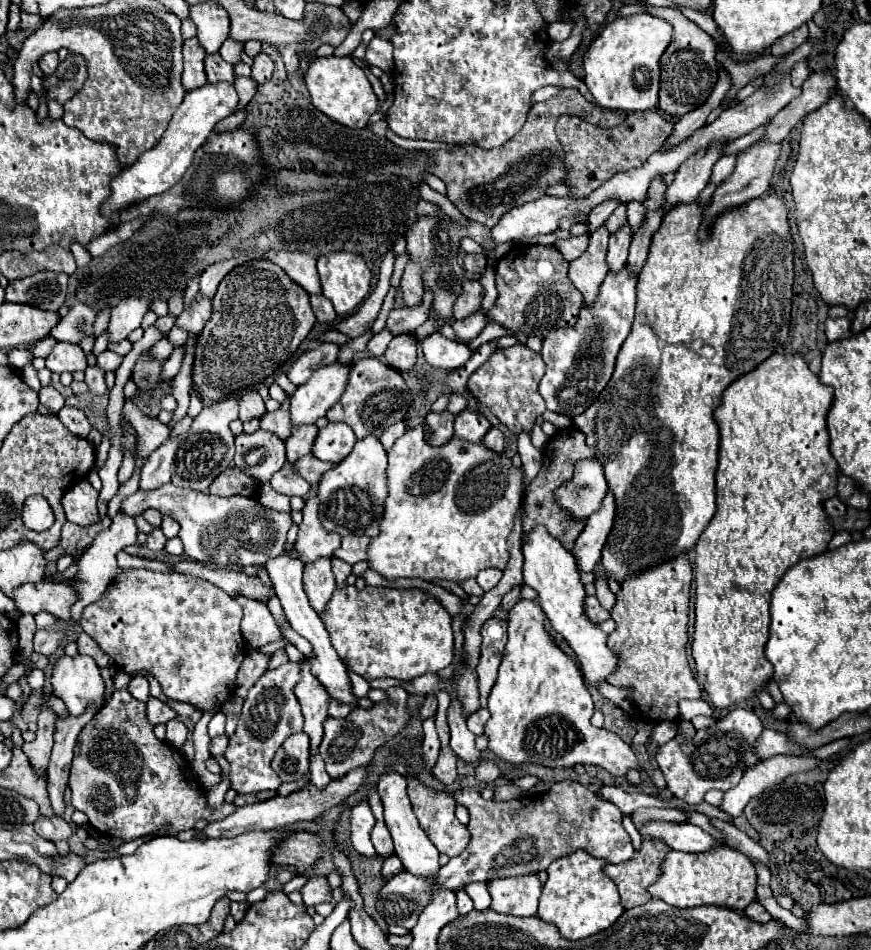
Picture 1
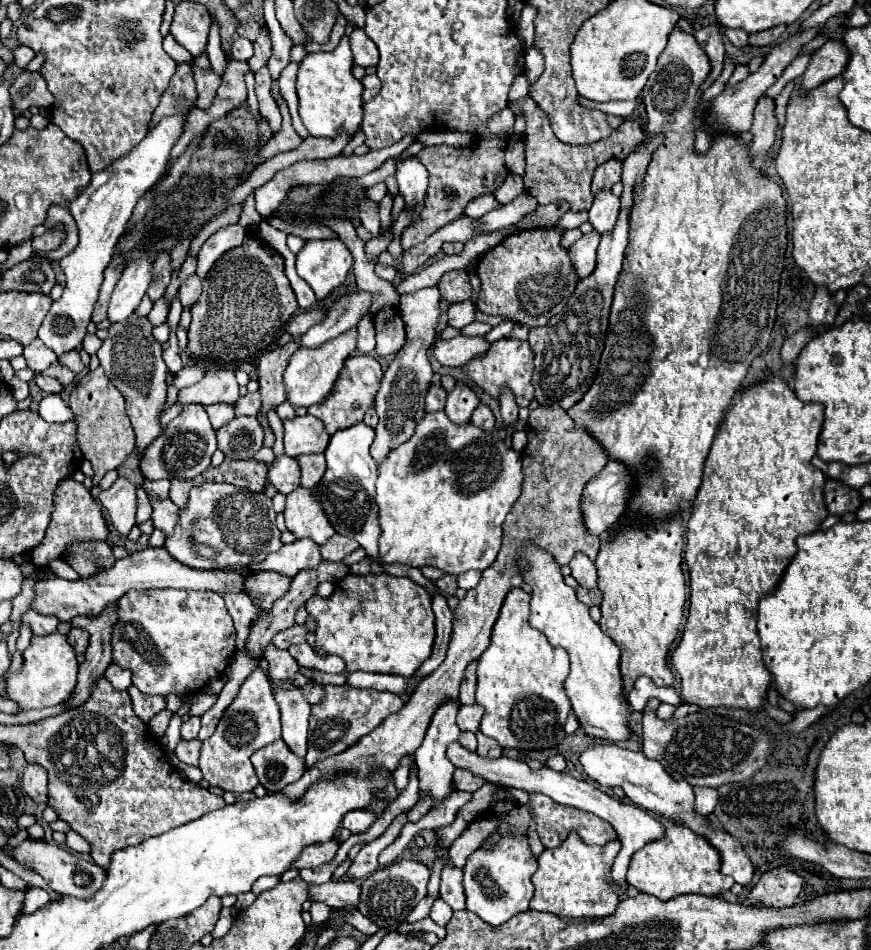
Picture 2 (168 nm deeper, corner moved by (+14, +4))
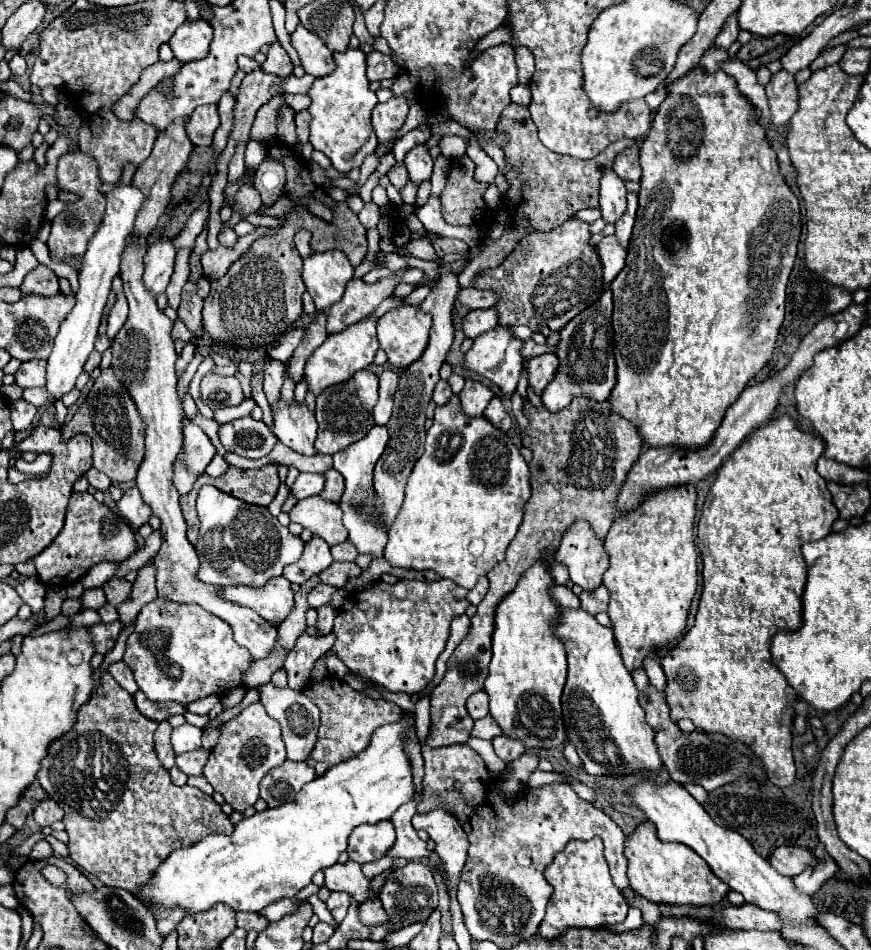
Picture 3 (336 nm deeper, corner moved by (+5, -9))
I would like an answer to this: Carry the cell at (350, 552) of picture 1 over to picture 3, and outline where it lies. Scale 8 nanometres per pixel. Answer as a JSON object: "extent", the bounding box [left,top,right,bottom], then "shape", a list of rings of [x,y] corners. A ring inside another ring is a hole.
{"extent":[331,539,359,561],"shape":[[[347,539],[343,543],[337,543],[331,547],[331,553],[333,553],[333,559],[335,561],[355,561],[355,557],[359,555],[357,549],[353,547],[353,543]]]}

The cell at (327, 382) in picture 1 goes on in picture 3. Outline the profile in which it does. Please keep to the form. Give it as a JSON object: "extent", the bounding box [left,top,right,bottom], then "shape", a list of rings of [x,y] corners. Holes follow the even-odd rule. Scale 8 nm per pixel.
{"extent":[305,317,379,395],"shape":[[[371,317],[371,319],[363,319],[359,323],[349,325],[341,333],[329,335],[327,341],[319,349],[313,351],[313,355],[309,357],[309,363],[305,365],[305,379],[309,383],[309,391],[319,395],[325,387],[343,383],[343,381],[351,379],[355,371],[371,365],[375,359],[375,353],[379,349],[375,327],[377,327],[377,319]]]}

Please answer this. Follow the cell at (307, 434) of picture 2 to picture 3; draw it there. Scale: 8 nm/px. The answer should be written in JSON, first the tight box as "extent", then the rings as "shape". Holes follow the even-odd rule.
{"extent":[271,397,317,455],"shape":[[[279,397],[271,405],[271,413],[273,433],[281,443],[297,453],[315,455],[313,443],[317,437],[317,421],[305,403],[297,403],[295,399],[291,403],[285,403],[285,399]]]}

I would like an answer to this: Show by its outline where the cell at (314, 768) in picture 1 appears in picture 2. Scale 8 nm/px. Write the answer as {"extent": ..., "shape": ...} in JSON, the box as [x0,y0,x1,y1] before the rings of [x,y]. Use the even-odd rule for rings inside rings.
{"extent":[274,688,310,758],"shape":[[[300,688],[280,690],[274,696],[282,708],[282,738],[298,758],[304,758],[308,750],[310,704],[304,700]]]}

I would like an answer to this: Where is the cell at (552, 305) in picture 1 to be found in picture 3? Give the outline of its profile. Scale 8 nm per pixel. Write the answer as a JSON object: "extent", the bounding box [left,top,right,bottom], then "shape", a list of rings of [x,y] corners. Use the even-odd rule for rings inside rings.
{"extent":[473,217,605,337],"shape":[[[573,217],[549,233],[535,231],[529,237],[523,237],[521,243],[513,249],[513,253],[505,259],[501,267],[479,273],[477,279],[473,281],[475,287],[493,289],[501,295],[501,299],[495,305],[499,311],[499,325],[507,325],[507,327],[527,325],[533,331],[539,331],[545,337],[549,337],[553,331],[563,329],[585,307],[593,305],[605,291],[605,283],[603,283],[603,267],[601,267],[597,249],[589,243],[589,239],[591,239],[589,223]]]}

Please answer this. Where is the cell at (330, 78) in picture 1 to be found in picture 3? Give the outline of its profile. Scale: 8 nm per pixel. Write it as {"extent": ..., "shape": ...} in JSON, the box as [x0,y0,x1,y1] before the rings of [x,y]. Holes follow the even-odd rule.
{"extent":[309,49,377,173],"shape":[[[347,49],[343,53],[335,53],[335,63],[337,63],[337,69],[327,75],[327,77],[319,77],[313,81],[313,87],[309,91],[309,97],[313,99],[311,107],[309,107],[309,113],[313,117],[311,121],[311,137],[309,137],[309,143],[313,145],[315,151],[321,151],[329,157],[331,165],[341,171],[341,173],[347,173],[355,167],[361,167],[363,159],[367,155],[371,155],[377,147],[377,137],[375,137],[375,131],[371,127],[371,109],[377,105],[377,95],[369,89],[369,81],[365,77],[365,53],[361,49]]]}

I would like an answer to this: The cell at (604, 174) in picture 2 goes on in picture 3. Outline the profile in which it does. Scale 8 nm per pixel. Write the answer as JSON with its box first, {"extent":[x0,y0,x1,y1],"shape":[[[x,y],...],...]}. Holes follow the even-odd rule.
{"extent":[613,145,641,181],"shape":[[[639,145],[627,147],[623,149],[613,165],[613,171],[621,177],[621,179],[631,179],[631,181],[639,181],[641,177],[641,165],[639,165]]]}

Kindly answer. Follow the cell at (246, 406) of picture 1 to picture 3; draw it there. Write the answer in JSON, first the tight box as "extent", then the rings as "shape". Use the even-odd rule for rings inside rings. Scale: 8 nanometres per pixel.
{"extent":[201,371,245,411],"shape":[[[209,371],[201,379],[201,397],[213,411],[239,405],[245,399],[241,385],[235,377],[223,377],[215,371]]]}

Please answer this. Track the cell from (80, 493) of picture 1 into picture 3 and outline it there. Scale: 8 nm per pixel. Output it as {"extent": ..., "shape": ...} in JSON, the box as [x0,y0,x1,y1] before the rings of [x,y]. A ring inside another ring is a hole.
{"extent":[33,493,137,587],"shape":[[[73,493],[67,505],[67,517],[61,533],[55,541],[43,549],[33,561],[37,569],[37,577],[53,587],[53,585],[73,585],[77,583],[93,565],[101,561],[121,563],[137,551],[137,541],[129,523],[113,513],[107,505],[95,501],[91,493]]]}

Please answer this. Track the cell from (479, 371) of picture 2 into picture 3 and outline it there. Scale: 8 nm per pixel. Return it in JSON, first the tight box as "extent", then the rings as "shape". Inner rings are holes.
{"extent":[529,353,559,395],"shape":[[[545,353],[529,361],[529,385],[537,395],[541,395],[541,391],[553,381],[557,367],[559,367],[559,359],[555,353]]]}

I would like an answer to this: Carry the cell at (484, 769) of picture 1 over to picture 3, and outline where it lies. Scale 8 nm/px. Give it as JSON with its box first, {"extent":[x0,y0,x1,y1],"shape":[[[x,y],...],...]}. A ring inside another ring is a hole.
{"extent":[493,737,525,763],"shape":[[[497,737],[493,739],[493,747],[495,747],[495,753],[505,761],[505,763],[511,763],[515,761],[521,753],[525,753],[525,747],[519,739],[513,739],[513,737]]]}

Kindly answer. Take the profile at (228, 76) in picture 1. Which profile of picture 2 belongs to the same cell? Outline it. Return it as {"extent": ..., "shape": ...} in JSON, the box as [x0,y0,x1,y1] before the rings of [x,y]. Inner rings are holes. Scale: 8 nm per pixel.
{"extent":[194,66,222,108],"shape":[[[196,66],[194,68],[194,80],[196,80],[196,88],[198,88],[196,106],[198,108],[208,108],[214,102],[214,96],[216,96],[216,90],[218,90],[222,78],[212,68],[206,70],[206,68]]]}

